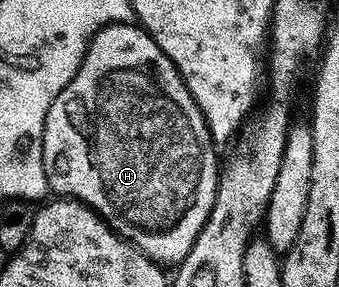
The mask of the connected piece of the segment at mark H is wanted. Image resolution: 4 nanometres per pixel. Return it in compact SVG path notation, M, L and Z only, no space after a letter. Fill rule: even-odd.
M135 23L107 25L95 33L77 75L73 75L73 79L59 92L57 99L53 99L43 128L43 162L48 190L54 196L79 200L84 205L90 206L111 229L126 241L131 242L138 252L143 252L156 264L165 267L168 267L167 265L173 267L183 262L212 213L212 207L218 197L221 176L221 163L219 165L214 148L216 149L215 142L211 137L211 132L207 130L207 121L197 107L189 87L183 82L183 76L179 74L177 67L169 59L169 55L165 55L165 51L157 47L157 43L148 35L147 30Z

